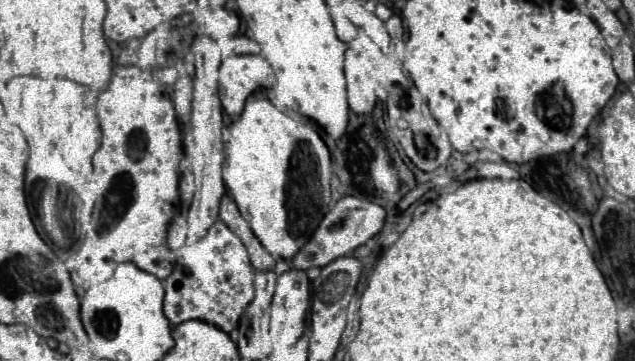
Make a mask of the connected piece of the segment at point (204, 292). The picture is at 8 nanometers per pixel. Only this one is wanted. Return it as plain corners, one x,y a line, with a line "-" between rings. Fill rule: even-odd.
217,221
205,237
201,237
201,241
179,255
173,273
163,281
165,317
173,325
199,319
225,329
225,333
231,333
237,329
245,305
253,301
253,275
255,269
249,265
245,245
241,245
241,239
223,221

